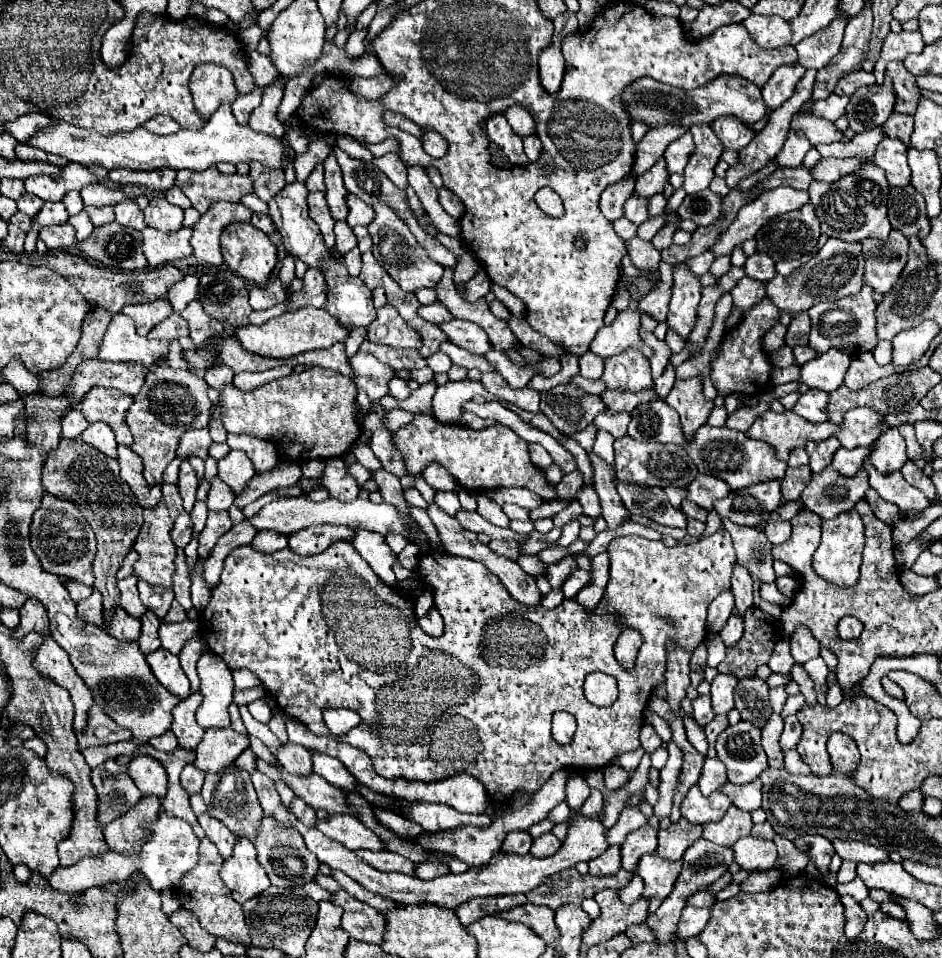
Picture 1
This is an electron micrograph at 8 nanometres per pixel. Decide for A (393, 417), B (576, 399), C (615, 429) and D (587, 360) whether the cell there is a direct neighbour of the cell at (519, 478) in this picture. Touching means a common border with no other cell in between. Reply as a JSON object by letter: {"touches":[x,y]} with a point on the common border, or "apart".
{"A":{"touches":[405,426]},"B":"apart","C":"apart","D":"apart"}

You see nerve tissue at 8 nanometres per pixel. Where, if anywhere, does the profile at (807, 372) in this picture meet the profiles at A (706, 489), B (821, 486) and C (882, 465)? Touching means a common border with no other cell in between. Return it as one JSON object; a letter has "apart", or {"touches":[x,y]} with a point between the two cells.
{"A":"apart","B":"apart","C":"apart"}

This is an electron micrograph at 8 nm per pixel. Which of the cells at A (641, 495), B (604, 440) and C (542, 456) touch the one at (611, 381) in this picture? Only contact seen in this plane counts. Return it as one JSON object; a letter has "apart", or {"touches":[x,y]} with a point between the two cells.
{"A":"apart","B":"apart","C":"apart"}

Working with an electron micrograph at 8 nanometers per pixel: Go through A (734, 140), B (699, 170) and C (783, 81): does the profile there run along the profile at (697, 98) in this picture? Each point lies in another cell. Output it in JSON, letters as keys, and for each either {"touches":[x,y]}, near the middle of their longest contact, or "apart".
{"A":{"touches":[729,115]},"B":{"touches":[698,123]},"C":{"touches":[763,98]}}

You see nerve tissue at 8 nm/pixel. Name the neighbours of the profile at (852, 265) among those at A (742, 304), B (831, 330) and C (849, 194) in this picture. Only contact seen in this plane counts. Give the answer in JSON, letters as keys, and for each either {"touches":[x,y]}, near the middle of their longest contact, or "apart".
{"A":{"touches":[765,290]},"B":{"touches":[837,299]},"C":{"touches":[844,240]}}

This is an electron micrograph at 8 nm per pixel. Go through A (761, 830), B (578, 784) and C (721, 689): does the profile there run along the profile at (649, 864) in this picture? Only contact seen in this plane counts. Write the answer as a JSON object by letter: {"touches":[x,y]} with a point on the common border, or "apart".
{"A":"apart","B":"apart","C":"apart"}

